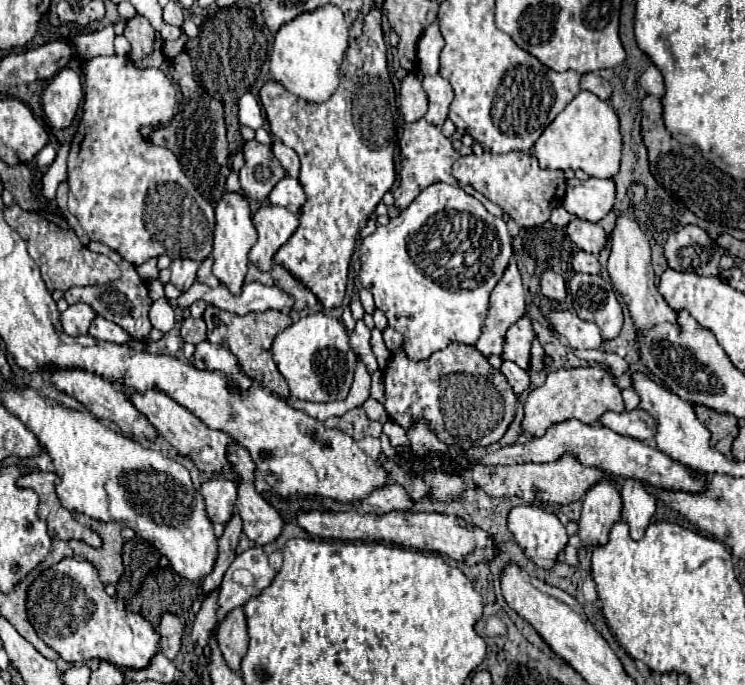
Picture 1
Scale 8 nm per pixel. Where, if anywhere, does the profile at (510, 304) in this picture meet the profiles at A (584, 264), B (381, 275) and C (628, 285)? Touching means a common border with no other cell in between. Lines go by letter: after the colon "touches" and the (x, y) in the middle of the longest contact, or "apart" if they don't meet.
A: apart
B: touches (489, 297)
C: apart

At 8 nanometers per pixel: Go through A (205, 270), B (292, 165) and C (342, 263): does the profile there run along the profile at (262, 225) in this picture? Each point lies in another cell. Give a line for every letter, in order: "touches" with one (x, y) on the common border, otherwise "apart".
A: apart
B: apart
C: touches (286, 240)

